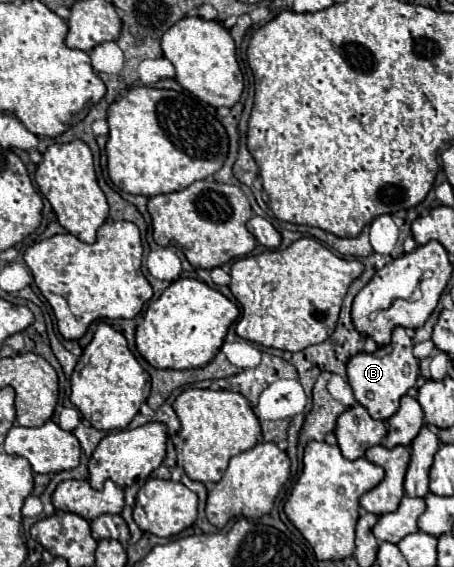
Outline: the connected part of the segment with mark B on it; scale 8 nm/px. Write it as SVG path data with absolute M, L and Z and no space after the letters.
M396 327L392 333L390 345L380 347L374 353L358 353L348 363L348 383L354 391L356 401L368 409L372 419L388 421L400 405L400 397L406 395L408 389L412 389L418 381L418 361L412 355L412 339L408 337L404 327Z

